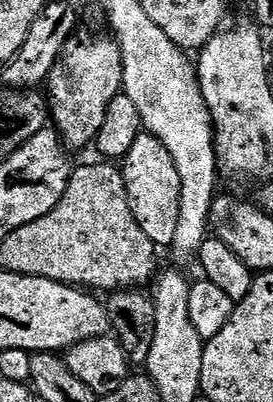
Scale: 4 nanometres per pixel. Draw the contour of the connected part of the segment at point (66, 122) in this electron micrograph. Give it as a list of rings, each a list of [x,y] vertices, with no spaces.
[[[107,34],[79,35],[65,41],[64,50],[46,80],[51,126],[72,153],[95,144],[106,109],[110,109],[110,101],[121,94],[123,85],[122,55],[116,40]]]

